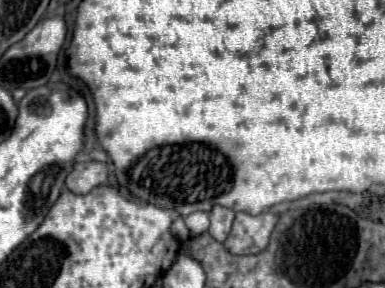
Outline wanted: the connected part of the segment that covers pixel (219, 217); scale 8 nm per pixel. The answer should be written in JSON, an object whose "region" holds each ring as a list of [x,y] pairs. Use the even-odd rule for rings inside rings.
{"region":[[[214,207],[210,211],[210,229],[208,233],[216,239],[216,241],[224,241],[232,229],[232,221],[234,221],[234,211],[228,207]]]}

